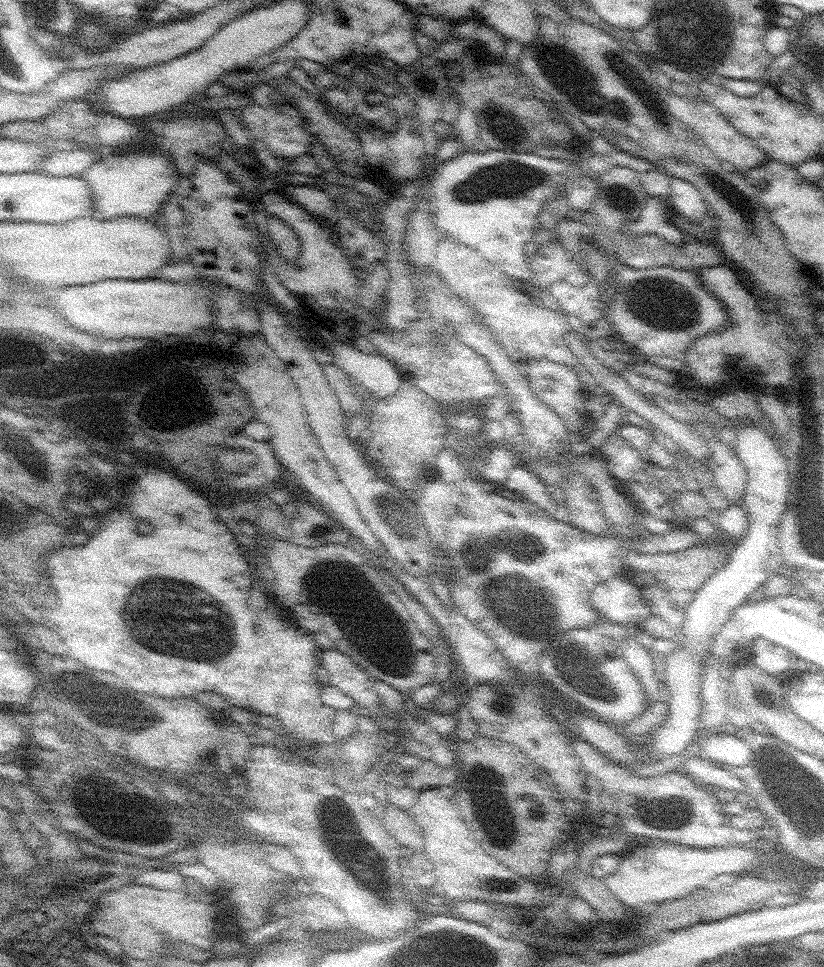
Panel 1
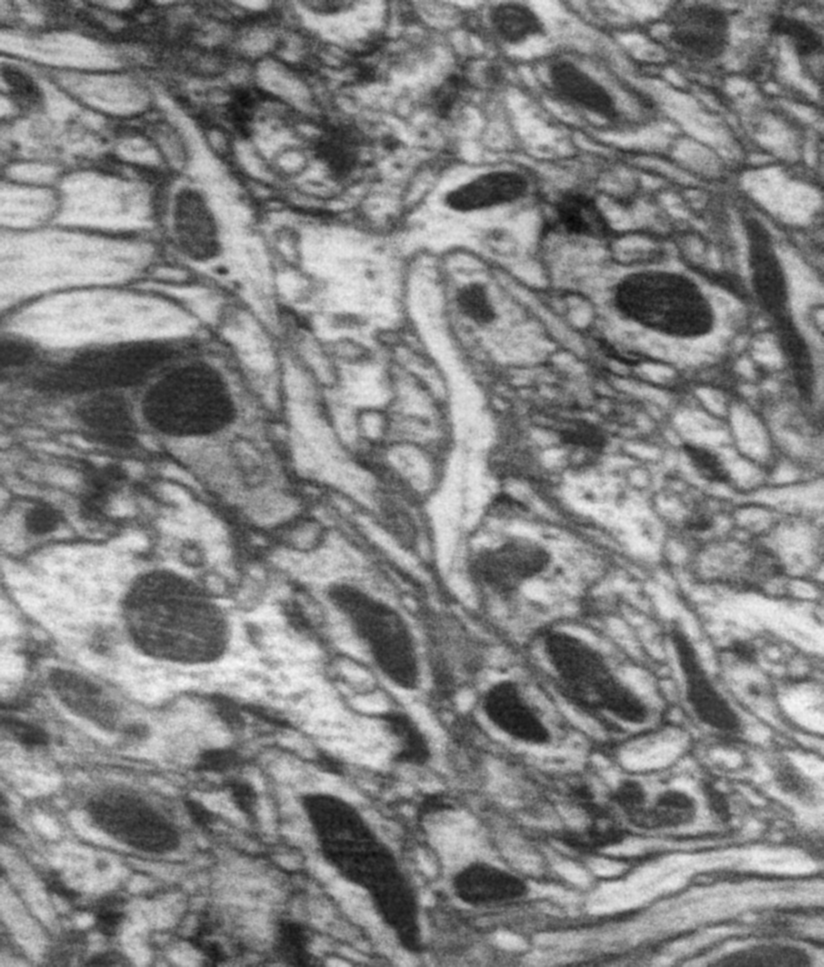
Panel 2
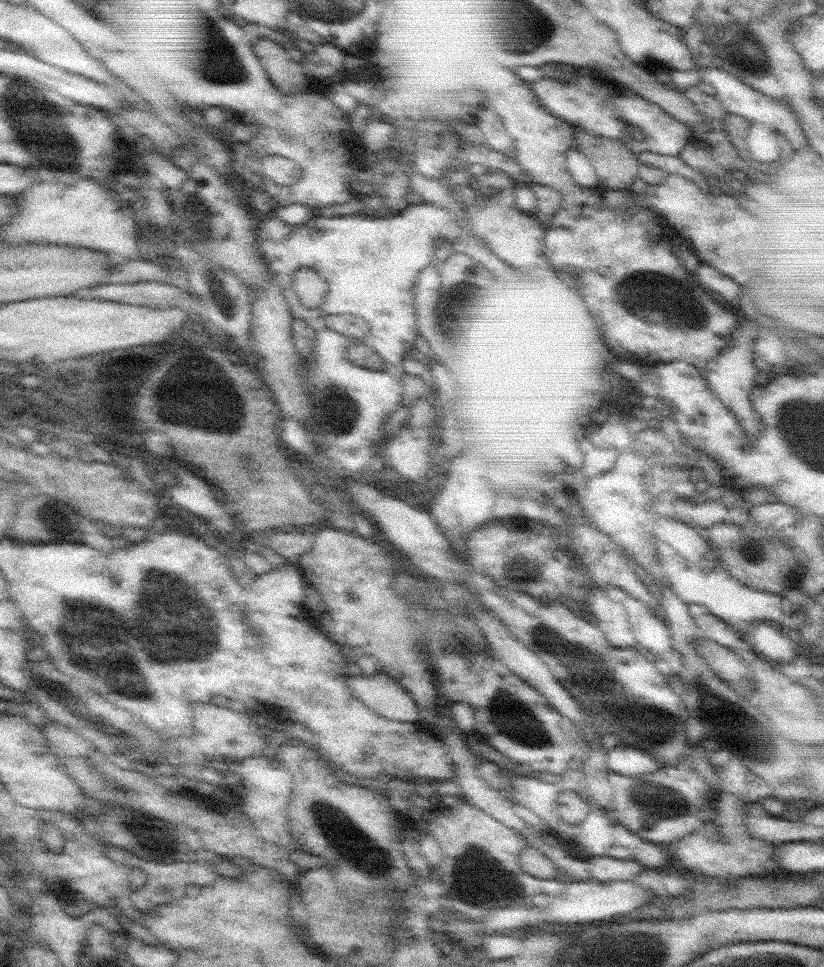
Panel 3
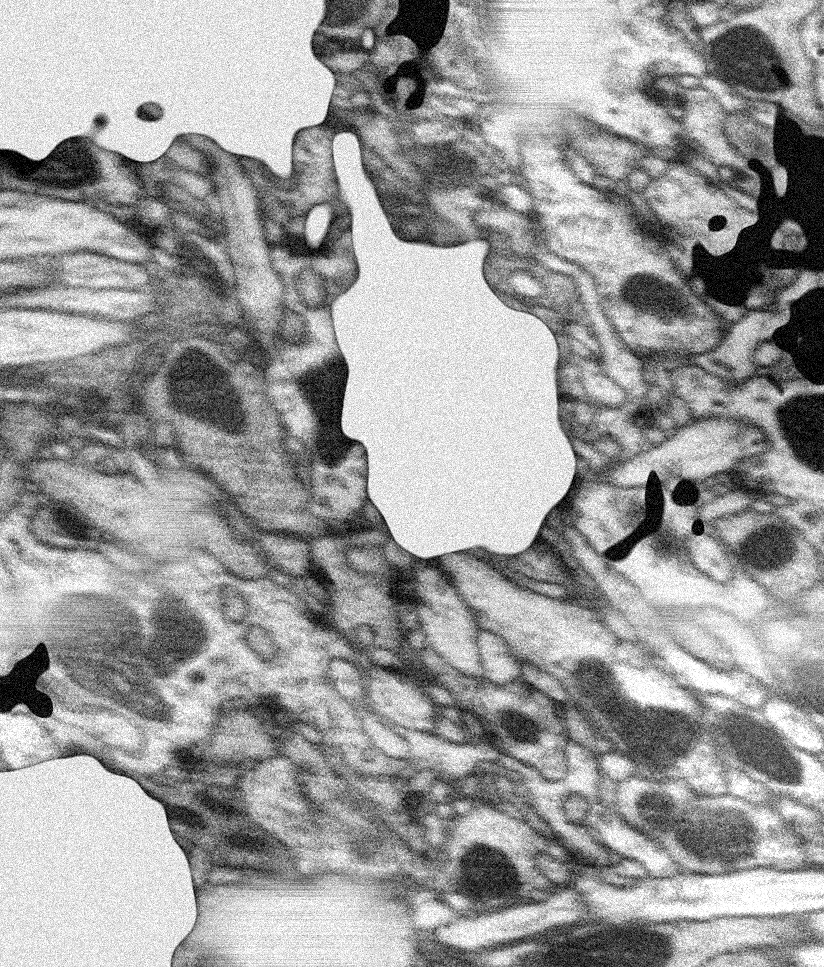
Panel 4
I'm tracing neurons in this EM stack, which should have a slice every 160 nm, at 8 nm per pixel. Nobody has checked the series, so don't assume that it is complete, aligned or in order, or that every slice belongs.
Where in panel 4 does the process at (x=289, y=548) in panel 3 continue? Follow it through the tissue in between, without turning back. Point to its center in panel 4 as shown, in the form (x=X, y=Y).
(x=292, y=557)

